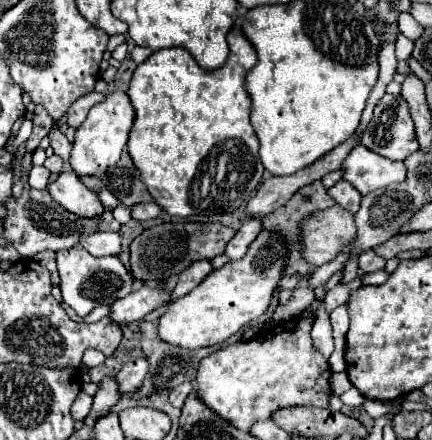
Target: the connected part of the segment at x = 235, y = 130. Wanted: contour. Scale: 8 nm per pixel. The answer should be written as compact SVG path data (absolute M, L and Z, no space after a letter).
M238 26L228 34L228 44L230 44L228 60L218 70L202 70L196 64L196 60L190 56L190 52L184 50L184 48L164 48L164 50L154 52L148 60L144 60L134 70L134 76L130 80L128 96L132 100L132 106L136 108L136 120L134 120L134 126L130 130L130 138L128 138L128 152L130 152L130 158L132 158L134 166L140 172L142 182L146 184L148 192L152 194L154 202L162 210L166 210L168 214L172 214L172 216L192 216L192 214L212 216L212 214L230 214L230 212L236 212L254 194L254 190L258 188L258 184L262 182L262 176L264 176L264 166L262 166L260 156L258 156L258 146L260 146L258 144L258 136L252 132L252 124L250 124L250 98L248 98L248 94L244 90L244 78L246 78L248 70L258 62L258 56L256 56L256 50L252 48L252 44L246 40L246 36L242 34L242 30Z

